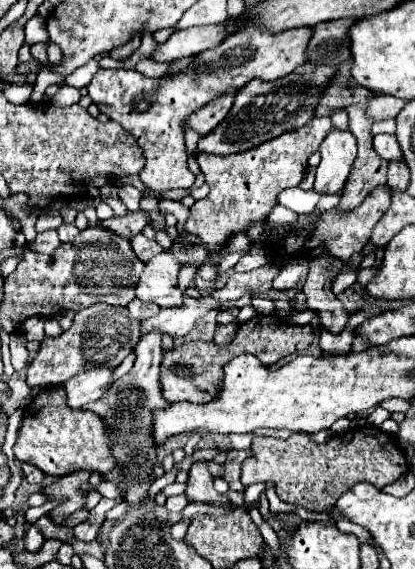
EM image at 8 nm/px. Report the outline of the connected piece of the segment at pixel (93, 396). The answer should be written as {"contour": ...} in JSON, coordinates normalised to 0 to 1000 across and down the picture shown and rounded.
{"contour":[[[231,645],[231,649],[188,656],[183,663],[164,666],[154,673],[159,708],[173,719],[193,719],[198,712],[217,705],[236,705],[270,670],[270,652],[275,649],[260,649],[260,645]]]}

